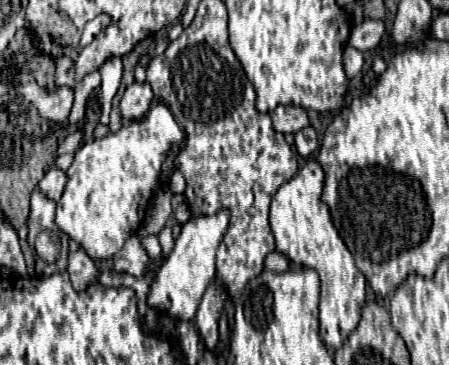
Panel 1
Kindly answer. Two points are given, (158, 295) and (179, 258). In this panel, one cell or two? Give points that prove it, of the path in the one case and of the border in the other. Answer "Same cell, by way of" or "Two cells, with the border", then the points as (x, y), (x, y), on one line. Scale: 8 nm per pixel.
Same cell, by way of (173, 276)

